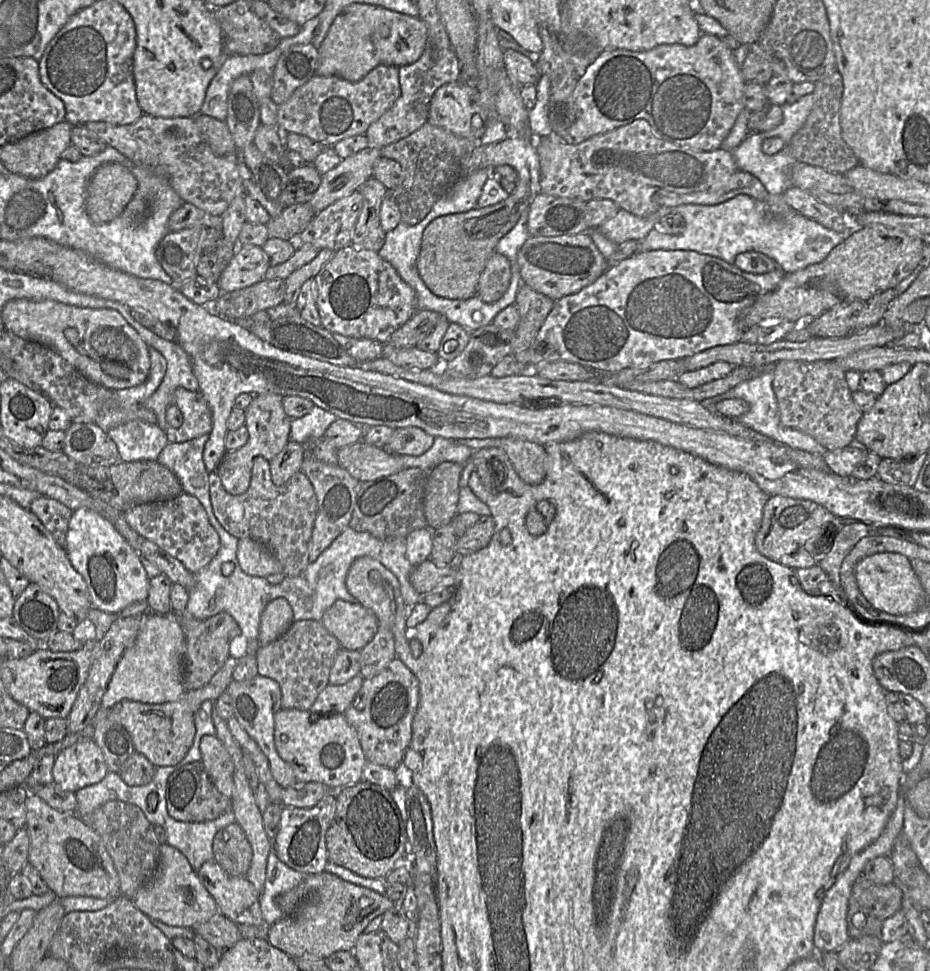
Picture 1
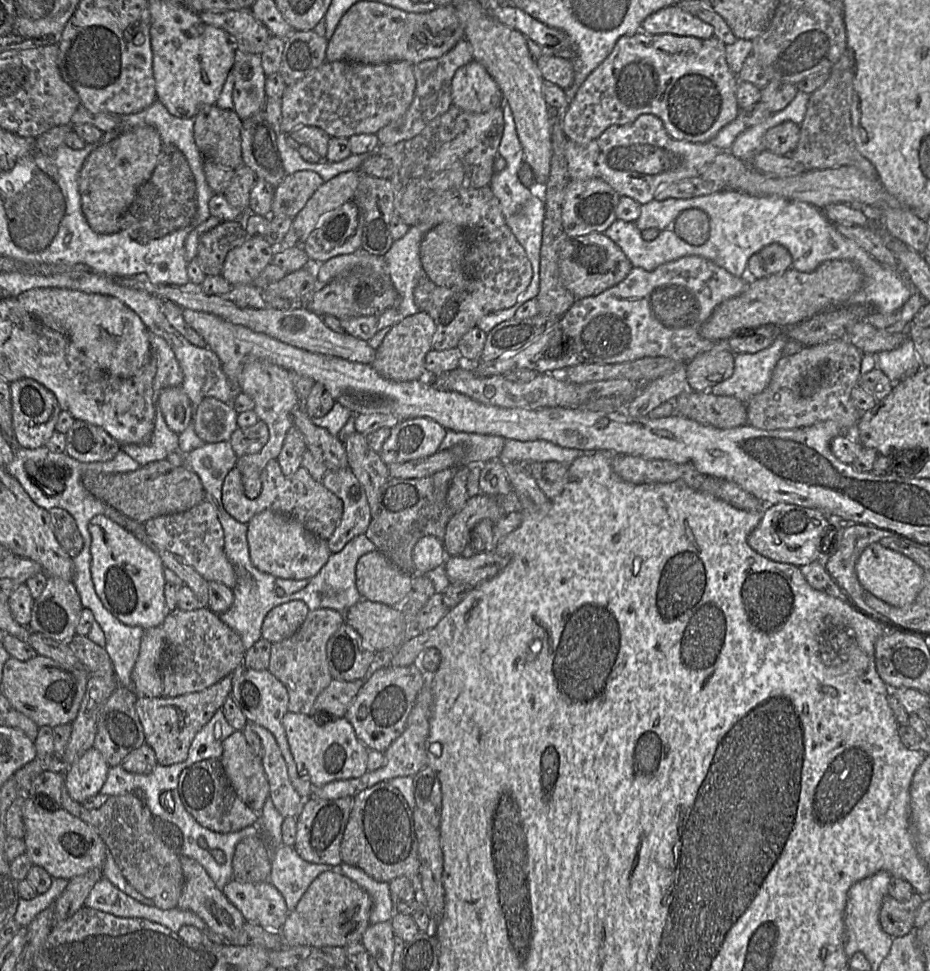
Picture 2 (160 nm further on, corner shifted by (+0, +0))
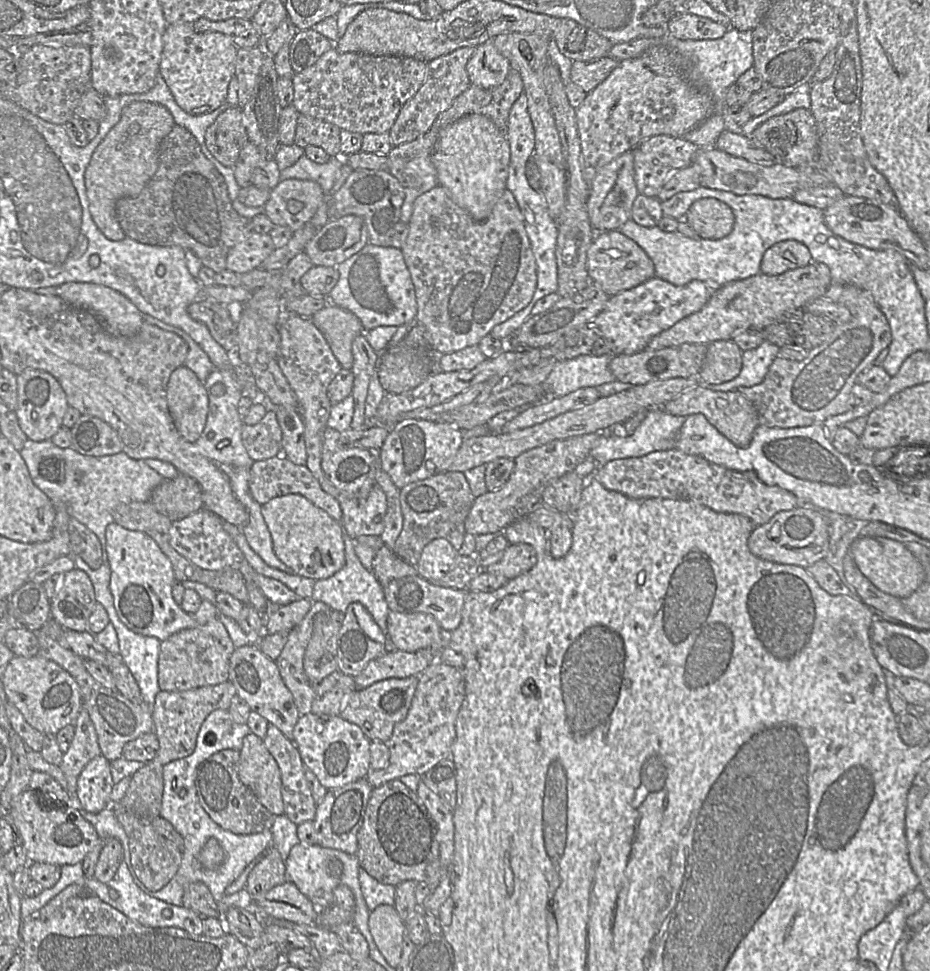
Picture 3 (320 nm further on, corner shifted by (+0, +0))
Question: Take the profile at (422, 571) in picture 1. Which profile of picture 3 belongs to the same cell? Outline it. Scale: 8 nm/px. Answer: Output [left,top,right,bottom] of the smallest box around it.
[481,543,537,580]

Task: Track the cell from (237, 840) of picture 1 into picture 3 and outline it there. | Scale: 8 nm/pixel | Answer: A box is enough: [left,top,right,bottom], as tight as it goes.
[245,845,287,898]

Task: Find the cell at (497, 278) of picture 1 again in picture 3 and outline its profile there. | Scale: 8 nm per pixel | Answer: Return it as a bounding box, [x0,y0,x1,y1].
[401,184,537,355]

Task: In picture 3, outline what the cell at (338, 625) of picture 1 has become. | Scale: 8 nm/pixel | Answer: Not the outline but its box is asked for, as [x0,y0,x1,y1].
[387,611,449,653]

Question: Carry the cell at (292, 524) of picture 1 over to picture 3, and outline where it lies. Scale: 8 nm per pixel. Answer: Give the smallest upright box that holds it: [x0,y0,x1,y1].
[249,455,342,522]

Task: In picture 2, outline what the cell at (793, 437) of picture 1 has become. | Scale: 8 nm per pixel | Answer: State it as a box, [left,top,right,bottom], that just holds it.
[709,331,788,403]

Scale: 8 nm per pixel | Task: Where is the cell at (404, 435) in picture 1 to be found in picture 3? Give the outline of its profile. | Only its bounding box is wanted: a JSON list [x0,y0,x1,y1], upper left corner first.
[379,419,464,489]

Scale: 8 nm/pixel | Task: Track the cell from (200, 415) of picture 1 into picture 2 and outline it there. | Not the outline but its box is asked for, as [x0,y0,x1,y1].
[192,397,238,443]

